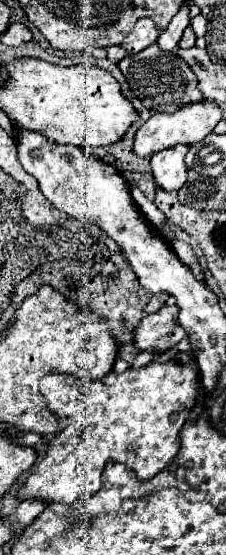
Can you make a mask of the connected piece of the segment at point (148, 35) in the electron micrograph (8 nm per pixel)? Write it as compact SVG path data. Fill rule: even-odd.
M141 18L141 20L137 20L135 28L127 34L127 40L123 40L121 48L125 48L133 56L133 54L141 52L143 48L155 44L157 36L159 36L159 32L155 28L155 22L147 20L147 18Z

